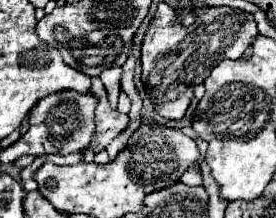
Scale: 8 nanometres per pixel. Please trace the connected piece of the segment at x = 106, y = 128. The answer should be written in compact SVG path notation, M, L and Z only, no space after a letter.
M94 77L94 89L92 89L92 93L98 95L100 103L96 107L98 135L94 137L94 143L90 143L90 149L102 151L120 131L124 131L128 127L128 115L122 115L116 109L110 107L108 95L106 95L106 89L104 89L100 77Z

